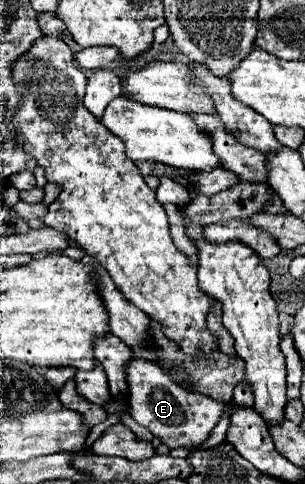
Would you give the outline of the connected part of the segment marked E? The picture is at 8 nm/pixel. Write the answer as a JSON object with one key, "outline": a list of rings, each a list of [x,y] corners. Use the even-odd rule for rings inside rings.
{"outline":[[[131,360],[127,368],[127,380],[129,380],[129,414],[135,422],[149,428],[153,436],[161,438],[163,444],[169,448],[195,448],[203,444],[215,424],[221,420],[225,404],[219,404],[217,400],[211,400],[197,392],[185,392],[185,388],[179,388],[169,374],[165,374],[159,366],[145,362],[145,360]]]}

